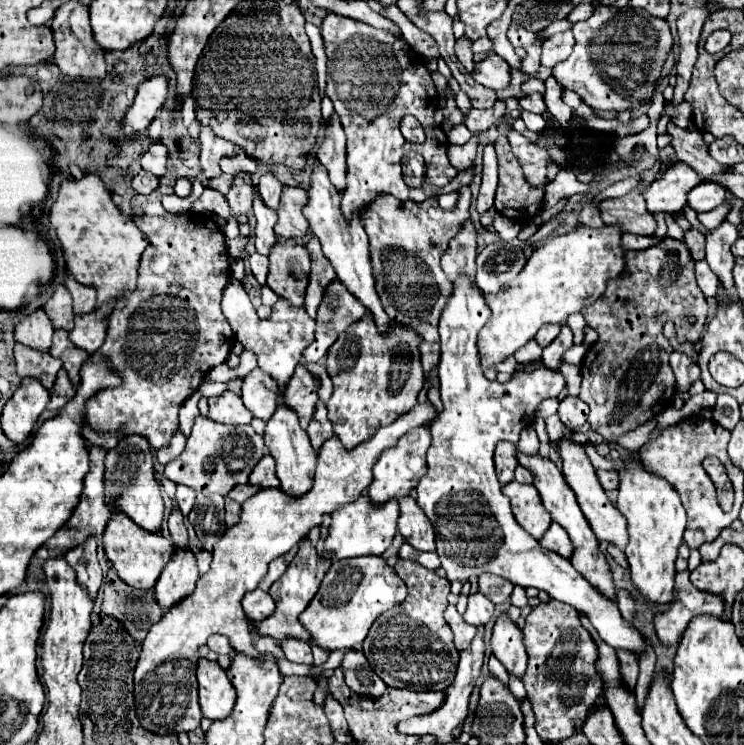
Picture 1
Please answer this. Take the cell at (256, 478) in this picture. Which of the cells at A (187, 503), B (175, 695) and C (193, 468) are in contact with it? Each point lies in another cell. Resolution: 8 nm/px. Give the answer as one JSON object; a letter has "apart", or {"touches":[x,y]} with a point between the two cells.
{"A":"apart","B":{"touches":[269,487]},"C":{"touches":[255,465]}}

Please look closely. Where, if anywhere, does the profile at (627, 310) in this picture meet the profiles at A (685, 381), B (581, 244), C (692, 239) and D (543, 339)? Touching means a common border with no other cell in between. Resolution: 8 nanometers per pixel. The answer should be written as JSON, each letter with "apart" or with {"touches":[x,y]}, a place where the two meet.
{"A":{"touches":[673,372]},"B":{"touches":[607,282]},"C":{"touches":[688,250]},"D":"apart"}

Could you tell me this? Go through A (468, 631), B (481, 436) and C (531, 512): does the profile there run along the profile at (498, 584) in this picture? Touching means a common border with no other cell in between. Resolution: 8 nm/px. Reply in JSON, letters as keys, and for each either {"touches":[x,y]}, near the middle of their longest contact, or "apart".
{"A":"apart","B":{"touches":[499,576]},"C":"apart"}

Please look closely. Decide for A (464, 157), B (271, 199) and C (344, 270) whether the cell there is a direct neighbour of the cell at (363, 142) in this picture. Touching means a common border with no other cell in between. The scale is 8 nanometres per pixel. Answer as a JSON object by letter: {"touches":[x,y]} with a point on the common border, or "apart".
{"A":{"touches":[449,160]},"B":"apart","C":{"touches":[341,208]}}

